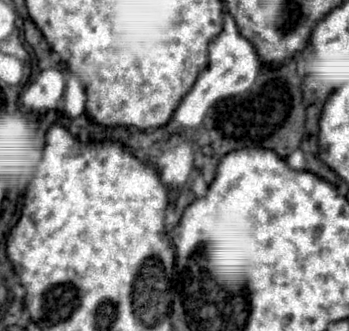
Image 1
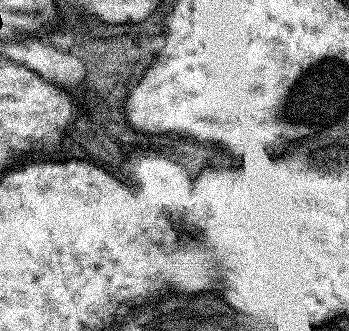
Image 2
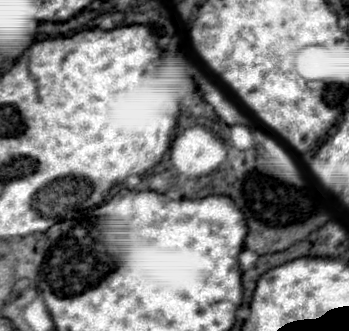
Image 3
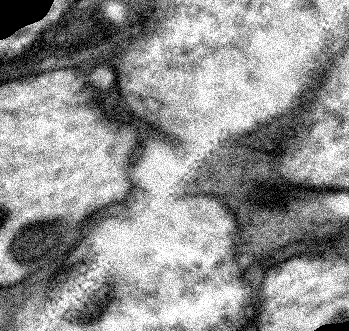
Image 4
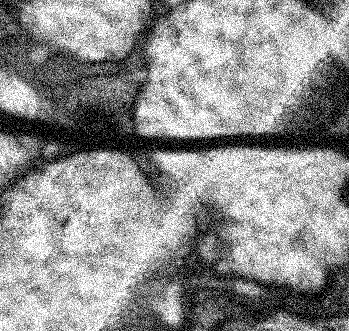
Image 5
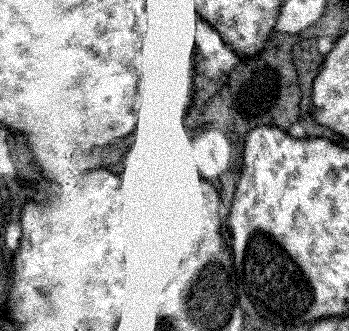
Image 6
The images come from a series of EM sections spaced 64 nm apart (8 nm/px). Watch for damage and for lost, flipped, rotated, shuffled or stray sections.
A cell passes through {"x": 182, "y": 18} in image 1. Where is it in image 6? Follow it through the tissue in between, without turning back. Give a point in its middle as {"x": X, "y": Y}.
{"x": 79, "y": 73}

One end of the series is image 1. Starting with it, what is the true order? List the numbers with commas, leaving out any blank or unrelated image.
1, 3, 6, 5, 4, 2

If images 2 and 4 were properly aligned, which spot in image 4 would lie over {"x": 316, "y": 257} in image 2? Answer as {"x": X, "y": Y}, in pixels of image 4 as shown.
{"x": 27, "y": 141}

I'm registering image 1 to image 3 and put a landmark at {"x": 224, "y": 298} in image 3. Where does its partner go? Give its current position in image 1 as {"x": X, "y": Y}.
{"x": 320, "y": 201}

